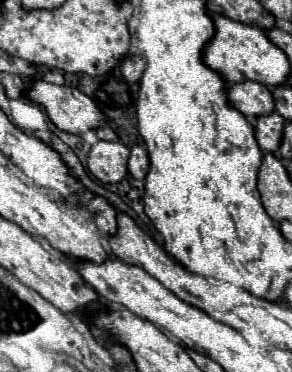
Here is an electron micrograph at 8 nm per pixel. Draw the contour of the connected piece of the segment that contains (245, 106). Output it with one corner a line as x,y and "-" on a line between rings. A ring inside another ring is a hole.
238,81
228,89
228,105
244,117
258,117
274,111
270,89
258,81

